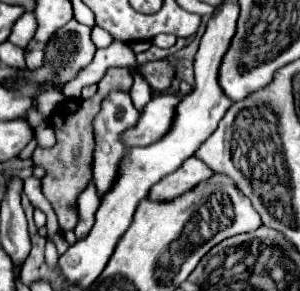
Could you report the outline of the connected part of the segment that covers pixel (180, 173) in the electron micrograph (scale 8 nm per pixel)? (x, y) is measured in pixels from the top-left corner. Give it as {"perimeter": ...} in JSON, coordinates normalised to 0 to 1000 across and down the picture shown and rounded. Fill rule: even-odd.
{"perimeter":[[[647,536],[613,550],[613,564],[580,584],[567,605],[547,605],[507,653],[500,674],[507,687],[560,687],[573,674],[600,674],[620,653],[640,653],[667,619],[693,619],[713,591],[693,584],[693,570],[673,550],[653,550]]]}

